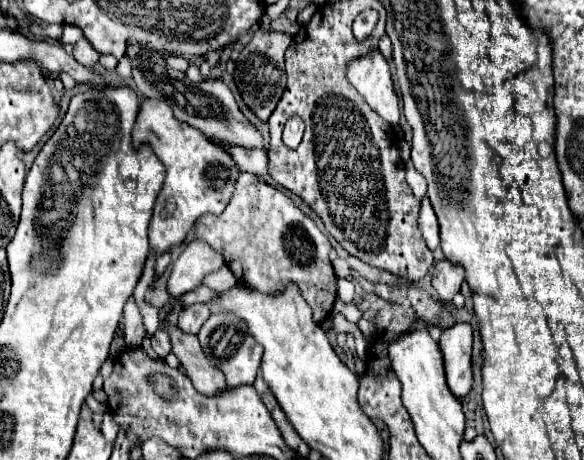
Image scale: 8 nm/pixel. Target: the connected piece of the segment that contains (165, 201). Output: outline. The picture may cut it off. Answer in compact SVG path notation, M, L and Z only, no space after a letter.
M145 100L141 104L141 112L137 116L137 124L133 130L133 142L141 144L141 142L149 142L153 152L157 154L157 158L163 162L163 166L167 168L167 178L165 184L157 196L155 202L155 210L153 210L153 218L149 224L149 244L151 250L155 250L157 254L181 244L189 230L193 228L195 220L203 214L221 214L225 210L225 206L229 204L231 196L233 196L233 188L239 176L239 168L233 160L233 156L229 156L229 152L225 152L225 148L221 148L219 144L213 144L205 134L201 134L195 128L189 128L189 124L181 124L175 116L173 110L161 102L161 100Z

